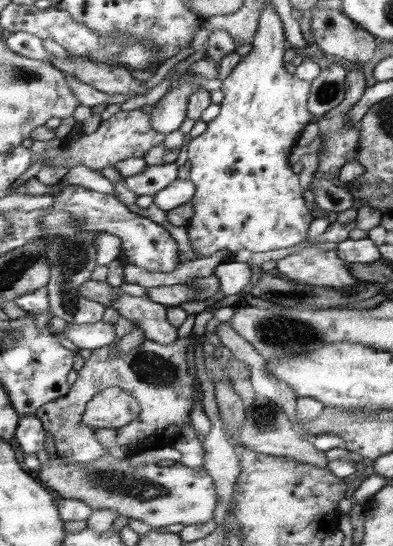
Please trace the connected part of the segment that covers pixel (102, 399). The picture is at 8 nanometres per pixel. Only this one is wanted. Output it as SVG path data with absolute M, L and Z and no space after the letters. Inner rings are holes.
M119 387L98 392L88 401L81 423L88 427L119 429L140 413L139 401Z

